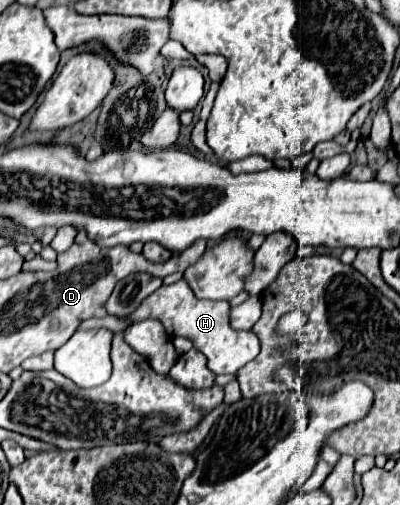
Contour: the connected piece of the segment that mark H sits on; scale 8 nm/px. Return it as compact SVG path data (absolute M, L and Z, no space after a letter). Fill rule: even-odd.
M182 278L172 286L160 286L158 292L154 292L142 306L130 316L132 322L140 322L146 318L158 318L170 338L174 336L186 336L194 342L194 348L198 348L208 358L208 368L214 374L234 374L238 368L242 368L246 362L258 356L260 352L260 340L250 330L234 330L228 326L228 302L212 302L212 300L196 300L194 294L188 288L188 282Z

